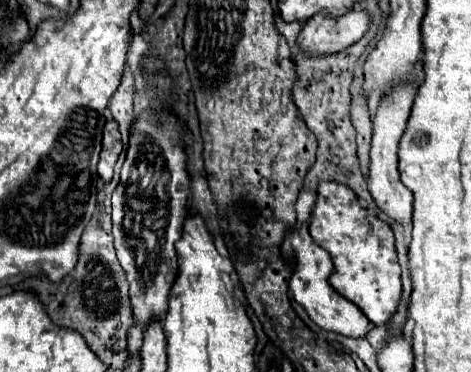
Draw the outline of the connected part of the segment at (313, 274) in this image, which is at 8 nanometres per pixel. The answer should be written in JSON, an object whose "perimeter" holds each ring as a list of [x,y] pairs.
{"perimeter":[[[308,223],[302,225],[302,229],[294,229],[292,233],[286,235],[286,241],[282,243],[282,253],[288,259],[294,259],[294,273],[290,279],[290,289],[294,299],[306,309],[308,317],[322,329],[344,335],[344,337],[354,337],[354,339],[364,339],[370,327],[368,317],[354,305],[350,303],[346,297],[338,295],[330,283],[328,277],[332,273],[332,259],[330,255],[318,247],[310,235],[308,235]]]}

